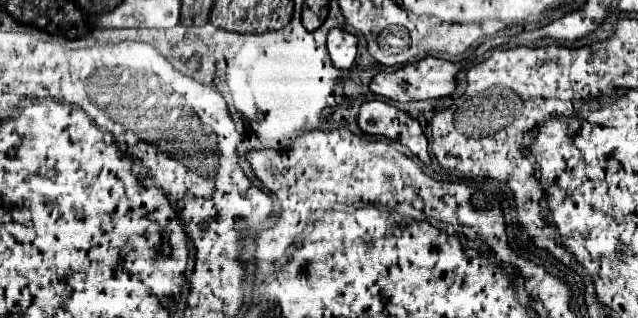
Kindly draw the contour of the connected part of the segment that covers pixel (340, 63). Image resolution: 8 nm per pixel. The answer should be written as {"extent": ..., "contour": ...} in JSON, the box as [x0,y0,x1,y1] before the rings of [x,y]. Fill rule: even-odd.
{"extent":[327,28,357,70],"contour":[[[333,28],[327,34],[327,50],[335,68],[347,70],[355,62],[357,54],[357,36],[343,32],[341,28]]]}

